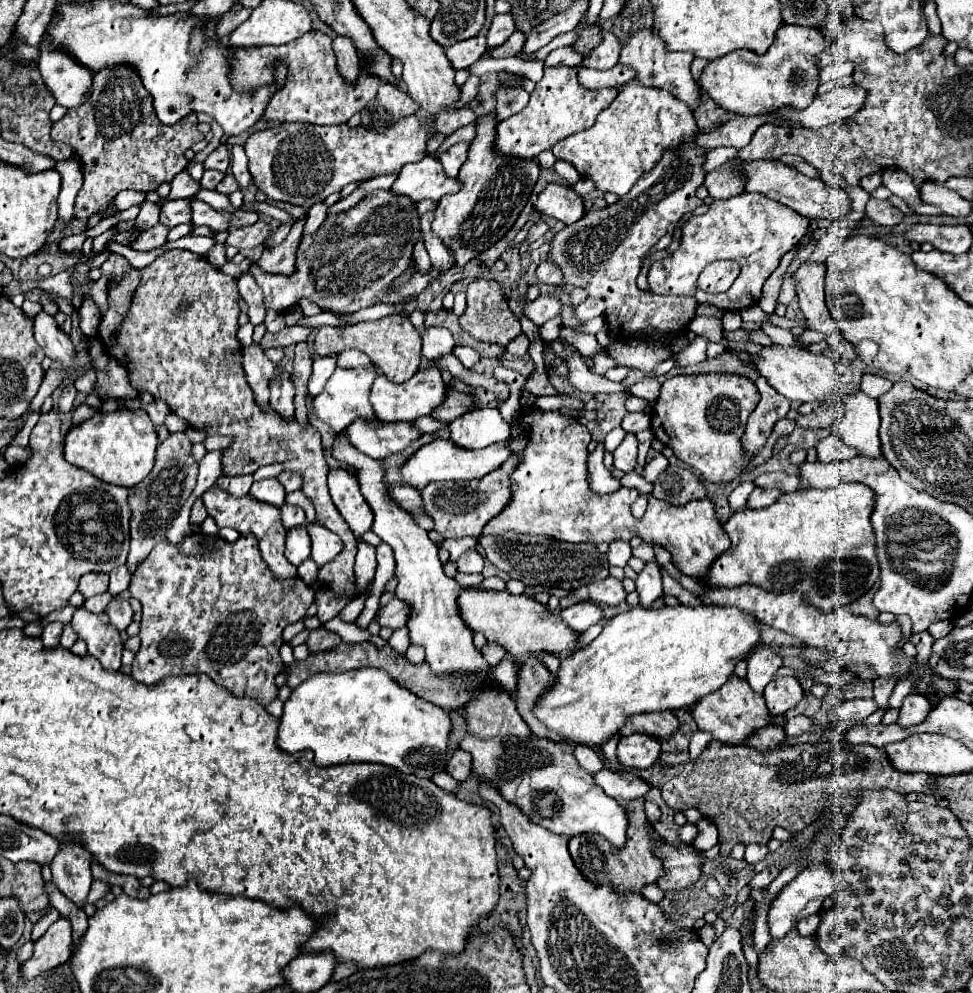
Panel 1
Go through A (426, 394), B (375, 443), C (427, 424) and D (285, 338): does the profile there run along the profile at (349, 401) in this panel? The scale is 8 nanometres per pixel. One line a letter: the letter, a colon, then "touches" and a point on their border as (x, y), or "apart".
A: touches (369, 400)
B: touches (357, 418)
C: apart
D: apart

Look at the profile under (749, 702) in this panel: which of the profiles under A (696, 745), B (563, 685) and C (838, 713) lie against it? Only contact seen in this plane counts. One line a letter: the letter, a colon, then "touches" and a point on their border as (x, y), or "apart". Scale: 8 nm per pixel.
A: touches (707, 732)
B: touches (712, 691)
C: apart

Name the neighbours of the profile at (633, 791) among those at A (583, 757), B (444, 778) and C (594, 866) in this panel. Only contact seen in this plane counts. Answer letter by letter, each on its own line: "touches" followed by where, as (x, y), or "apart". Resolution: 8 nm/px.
A: touches (598, 770)
B: apart
C: touches (634, 799)

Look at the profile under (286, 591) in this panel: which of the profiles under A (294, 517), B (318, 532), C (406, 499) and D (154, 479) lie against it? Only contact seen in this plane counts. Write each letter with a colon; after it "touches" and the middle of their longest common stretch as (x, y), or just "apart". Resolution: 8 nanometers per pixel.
A: apart
B: apart
C: apart
D: touches (147, 554)

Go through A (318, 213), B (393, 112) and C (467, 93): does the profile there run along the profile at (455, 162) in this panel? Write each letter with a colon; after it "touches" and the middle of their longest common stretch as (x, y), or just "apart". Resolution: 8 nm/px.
A: apart
B: apart
C: apart

